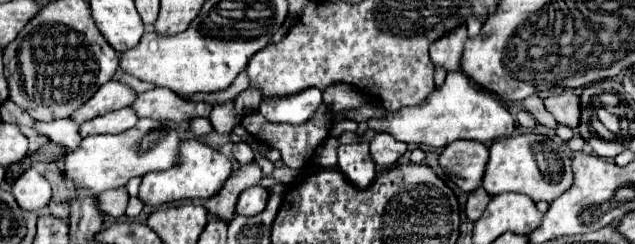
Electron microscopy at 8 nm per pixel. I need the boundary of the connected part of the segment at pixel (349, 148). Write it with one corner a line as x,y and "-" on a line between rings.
350,143
338,147
338,169
354,187
368,187
376,177
376,167
368,153
368,143

